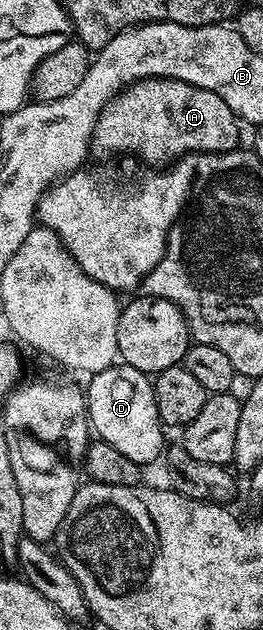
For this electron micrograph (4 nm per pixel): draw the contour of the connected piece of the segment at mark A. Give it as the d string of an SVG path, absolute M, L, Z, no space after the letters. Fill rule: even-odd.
M148 77L145 81L135 81L121 90L117 96L105 104L103 111L99 115L99 119L95 123L95 131L93 132L92 152L96 153L130 153L133 157L138 157L141 161L153 165L149 167L165 167L177 160L179 157L185 156L186 153L226 153L232 149L238 148L241 133L237 130L239 126L239 118L231 111L231 107L227 107L227 103L223 103L223 99L219 99L219 95L215 95L211 91L207 91L203 87L195 87L191 83L183 83L179 79L167 79L166 77Z

